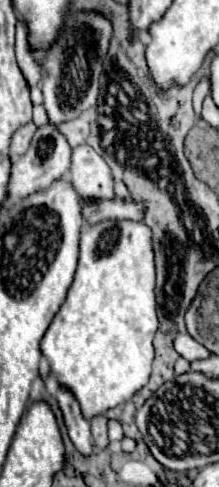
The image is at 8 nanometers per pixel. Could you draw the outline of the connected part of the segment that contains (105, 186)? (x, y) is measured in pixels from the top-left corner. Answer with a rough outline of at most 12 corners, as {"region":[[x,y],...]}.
{"region":[[90,145],[72,151],[82,201],[114,199],[114,177]]}

